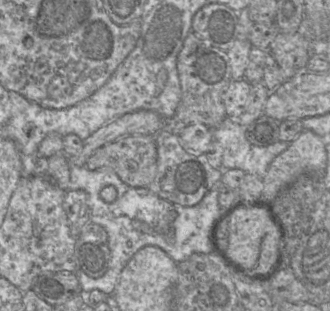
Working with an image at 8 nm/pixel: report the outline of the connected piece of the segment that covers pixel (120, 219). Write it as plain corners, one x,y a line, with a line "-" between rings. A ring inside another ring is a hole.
70,163
69,190
83,190
88,196
90,220
101,225
107,232
111,259
106,273
99,278
87,276
81,269
75,274
80,282
82,293
88,294
94,289
113,295
119,276
130,259
145,246
158,246
176,263
188,259
194,253
208,254
210,244
208,234
212,222
221,210
218,203
220,184
214,185
202,200
191,207
173,204
160,198
148,188
133,188
124,183
110,167
89,170
86,166
-
112,186
117,191
117,198
107,202
102,198
102,190

